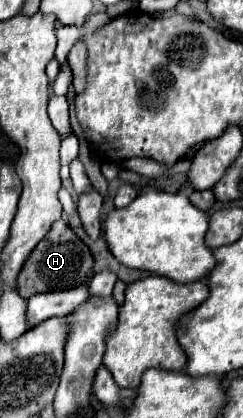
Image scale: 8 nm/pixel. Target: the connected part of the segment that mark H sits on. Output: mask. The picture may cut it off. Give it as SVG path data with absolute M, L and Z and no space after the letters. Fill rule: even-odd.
M56 220L52 224L52 230L44 236L44 242L40 242L36 250L32 250L32 258L24 262L24 270L20 272L20 282L16 282L16 290L22 298L30 298L32 294L38 294L38 292L62 290L82 282L90 282L92 264L94 260L90 250L78 240L78 236L72 232L72 228L64 220Z

